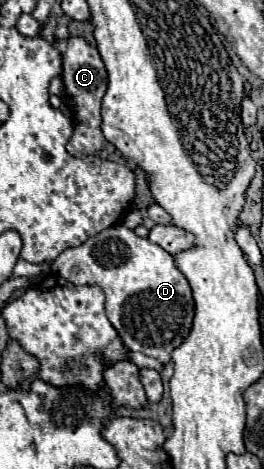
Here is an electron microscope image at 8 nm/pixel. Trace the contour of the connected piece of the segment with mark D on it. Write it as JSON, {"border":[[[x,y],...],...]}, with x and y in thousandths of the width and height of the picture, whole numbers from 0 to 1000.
{"border":[[[420,482],[307,525],[239,533],[193,559],[193,580],[292,610],[375,606],[398,623],[405,678],[496,751],[534,751],[633,776],[648,751],[723,704],[739,644],[708,593],[678,580],[640,537],[557,507],[527,507],[473,482]]]}

